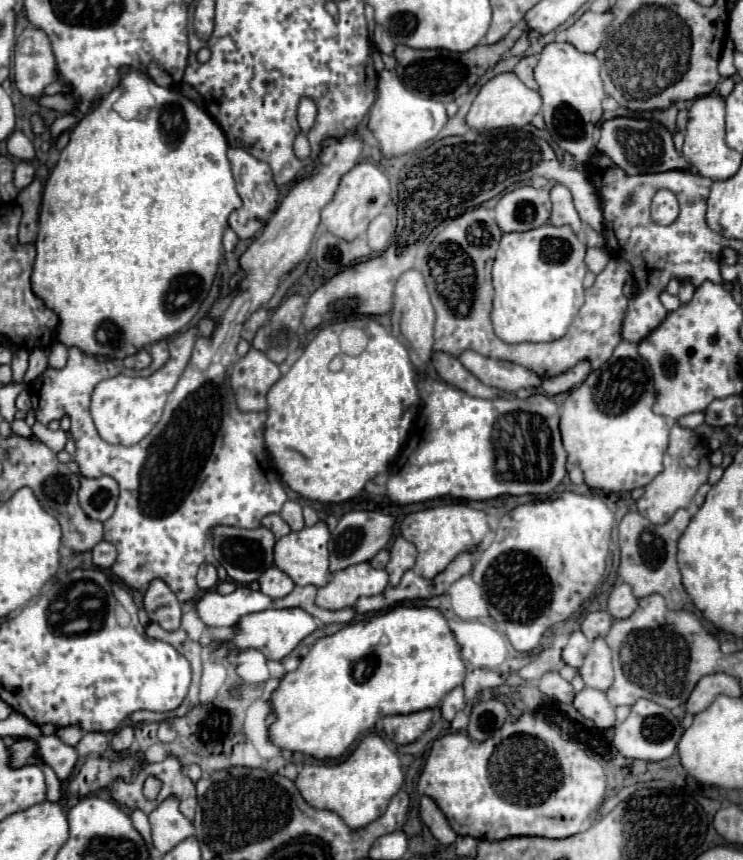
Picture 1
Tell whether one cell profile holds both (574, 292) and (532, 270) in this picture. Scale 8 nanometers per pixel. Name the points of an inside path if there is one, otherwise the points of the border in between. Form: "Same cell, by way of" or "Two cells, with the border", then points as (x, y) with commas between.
Same cell, by way of (551, 288)

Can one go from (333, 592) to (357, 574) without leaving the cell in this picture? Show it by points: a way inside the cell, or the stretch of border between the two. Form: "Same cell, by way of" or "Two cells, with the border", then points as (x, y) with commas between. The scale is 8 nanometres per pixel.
Same cell, by way of (341, 578)

